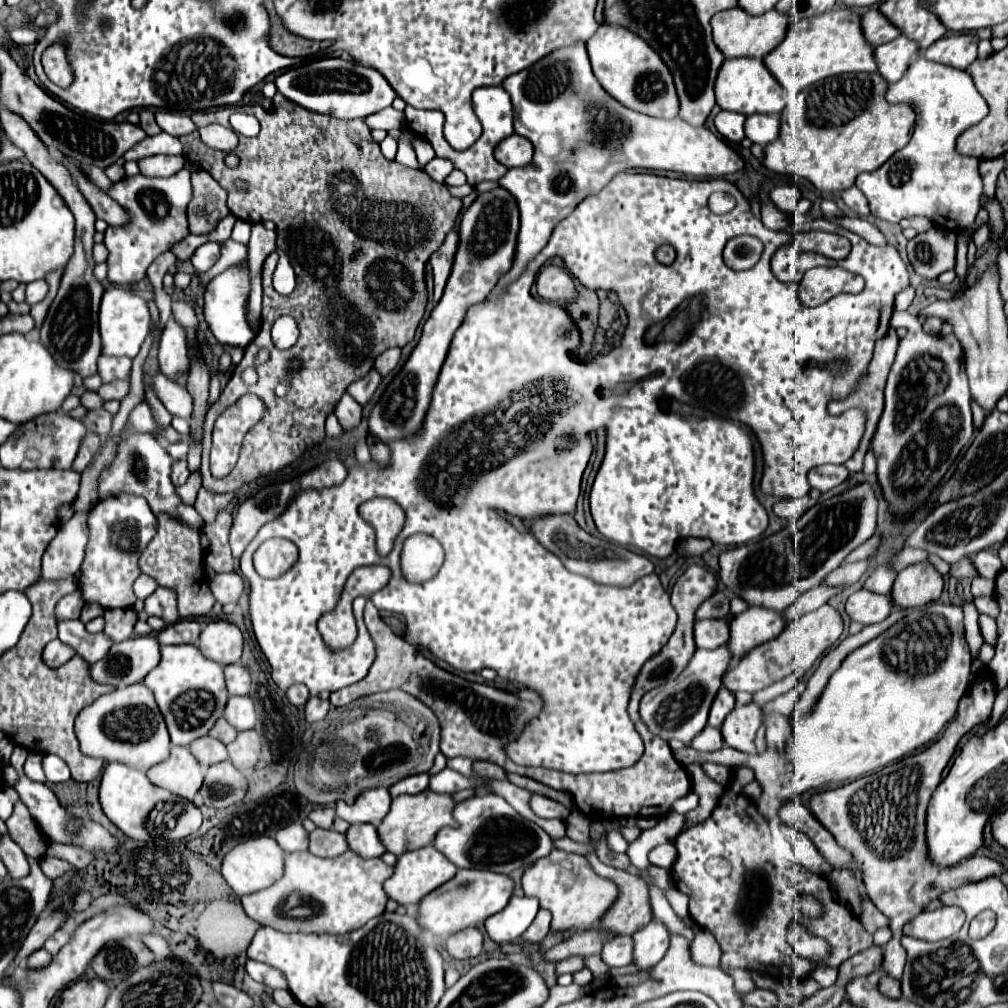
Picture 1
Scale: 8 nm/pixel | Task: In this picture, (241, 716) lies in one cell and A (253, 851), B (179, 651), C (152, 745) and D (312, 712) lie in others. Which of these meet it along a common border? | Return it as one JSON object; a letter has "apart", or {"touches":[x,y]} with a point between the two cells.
{"A":"apart","B":{"touches":[225,705]},"C":"apart","D":"apart"}

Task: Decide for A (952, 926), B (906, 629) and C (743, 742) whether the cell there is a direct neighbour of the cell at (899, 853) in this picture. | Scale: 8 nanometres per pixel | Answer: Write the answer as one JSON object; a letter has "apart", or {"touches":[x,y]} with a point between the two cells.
{"A":{"touches":[908,921]},"B":{"touches":[943,728]},"C":"apart"}

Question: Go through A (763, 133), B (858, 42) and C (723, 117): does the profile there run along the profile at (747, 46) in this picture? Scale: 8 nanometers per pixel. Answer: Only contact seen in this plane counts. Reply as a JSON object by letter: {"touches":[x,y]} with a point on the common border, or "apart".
{"A":"apart","B":{"touches":[780,43]},"C":"apart"}

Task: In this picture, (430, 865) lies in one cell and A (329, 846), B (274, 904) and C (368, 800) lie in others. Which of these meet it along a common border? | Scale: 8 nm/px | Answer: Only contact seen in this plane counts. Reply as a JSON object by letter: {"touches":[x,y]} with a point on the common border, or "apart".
{"A":"apart","B":{"touches":[384,881]},"C":"apart"}

